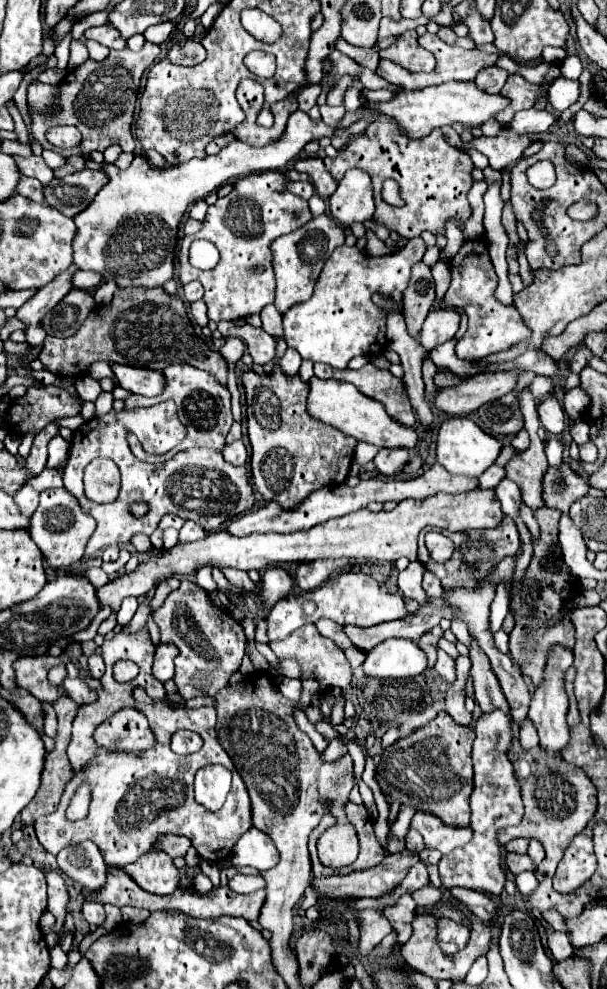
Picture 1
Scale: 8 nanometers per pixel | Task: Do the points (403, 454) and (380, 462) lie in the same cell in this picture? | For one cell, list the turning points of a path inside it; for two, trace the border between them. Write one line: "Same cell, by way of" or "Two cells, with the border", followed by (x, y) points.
Same cell, by way of (380, 463)

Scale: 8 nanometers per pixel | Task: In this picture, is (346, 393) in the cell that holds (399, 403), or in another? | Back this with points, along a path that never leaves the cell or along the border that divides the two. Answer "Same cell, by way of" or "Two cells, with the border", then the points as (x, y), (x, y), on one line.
Two cells, with the border (323, 379), (334, 379), (352, 383), (363, 395), (372, 397), (375, 401), (382, 403), (389, 417), (398, 424), (405, 425), (405, 427), (414, 427)

